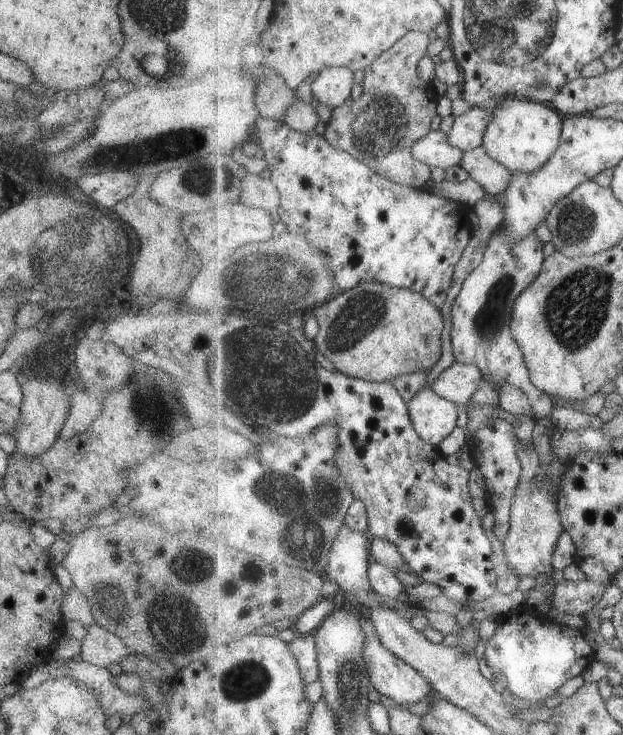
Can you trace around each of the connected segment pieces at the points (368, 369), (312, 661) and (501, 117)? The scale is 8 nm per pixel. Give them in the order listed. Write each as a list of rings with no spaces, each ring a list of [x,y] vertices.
[[[375,281],[360,282],[355,288],[338,292],[325,304],[313,308],[309,314],[319,319],[319,334],[313,340],[318,350],[333,362],[337,371],[357,379],[387,382],[403,374],[425,372],[433,368],[443,354],[443,314],[424,294],[414,290],[392,287]]]
[[[310,632],[308,634],[297,635],[289,643],[289,648],[297,656],[297,660],[299,660],[301,676],[305,678],[306,684],[309,685],[311,682],[319,679],[320,662],[315,633]]]
[[[505,97],[493,110],[495,118],[484,136],[484,147],[497,162],[507,166],[512,173],[531,174],[543,168],[557,152],[565,117],[551,104],[533,102],[527,98]]]

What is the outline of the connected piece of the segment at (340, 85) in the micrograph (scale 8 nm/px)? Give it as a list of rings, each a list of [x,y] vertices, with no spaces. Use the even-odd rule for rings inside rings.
[[[330,66],[321,71],[312,82],[312,94],[319,103],[335,109],[343,105],[353,92],[355,71],[349,67]]]

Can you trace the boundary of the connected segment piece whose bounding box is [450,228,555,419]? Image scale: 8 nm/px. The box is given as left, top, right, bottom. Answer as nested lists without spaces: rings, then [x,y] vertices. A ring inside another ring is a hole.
[[[507,228],[493,235],[485,251],[483,264],[471,272],[463,284],[462,292],[455,299],[452,308],[451,345],[457,362],[478,366],[485,380],[493,383],[498,392],[503,384],[520,388],[531,400],[536,418],[552,416],[555,410],[553,398],[541,392],[530,377],[525,364],[524,351],[513,336],[511,319],[515,301],[541,274],[545,262],[543,242],[535,232],[521,242],[515,242]]]

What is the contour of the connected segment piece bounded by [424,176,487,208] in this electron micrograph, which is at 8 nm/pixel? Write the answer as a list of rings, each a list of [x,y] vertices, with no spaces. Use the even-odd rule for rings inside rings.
[[[471,176],[460,183],[450,182],[449,180],[437,183],[430,180],[424,188],[429,192],[433,192],[433,194],[443,196],[443,198],[461,202],[461,204],[470,208],[475,206],[487,194],[487,190]]]

